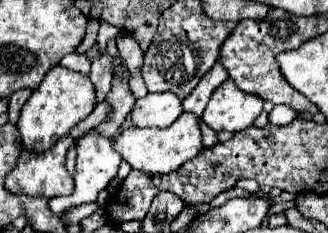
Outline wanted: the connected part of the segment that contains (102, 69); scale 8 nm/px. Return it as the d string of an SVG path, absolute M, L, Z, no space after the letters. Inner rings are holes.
M99 53L93 61L91 61L91 71L89 71L89 77L95 85L95 91L97 91L97 101L101 103L105 99L105 95L109 93L111 89L111 79L113 79L113 55L109 53Z

